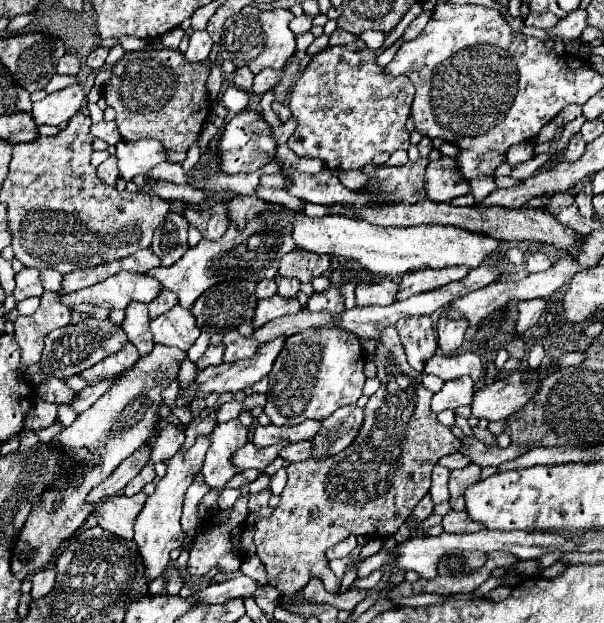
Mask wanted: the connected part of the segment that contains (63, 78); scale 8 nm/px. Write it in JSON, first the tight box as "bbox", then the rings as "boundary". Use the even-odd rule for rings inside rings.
{"bbox":[45,74,79,94],"boundary":[[[55,74],[45,87],[45,90],[48,94],[50,94],[69,85],[77,84],[78,82],[79,79],[77,76]]]}

